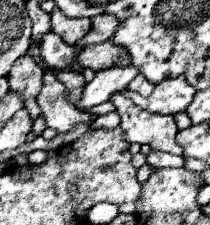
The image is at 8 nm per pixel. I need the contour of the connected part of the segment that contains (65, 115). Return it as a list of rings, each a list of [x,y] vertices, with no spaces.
[[[52,71],[44,73],[44,85],[38,95],[38,105],[42,109],[42,115],[46,117],[46,125],[54,127],[58,133],[70,131],[76,123],[88,121],[88,113],[80,113],[72,103],[64,97],[64,87],[60,81],[56,81]]]

